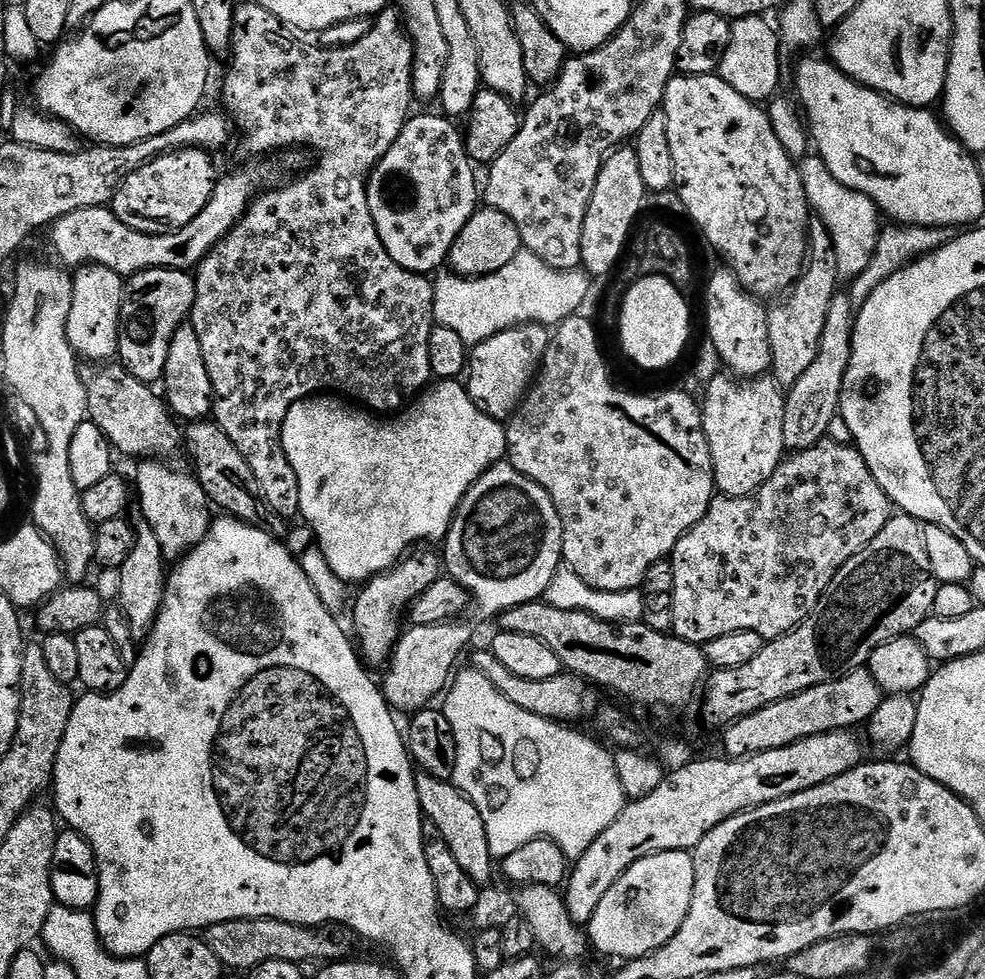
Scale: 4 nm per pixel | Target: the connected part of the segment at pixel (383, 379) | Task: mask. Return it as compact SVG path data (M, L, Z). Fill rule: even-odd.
M392 6L379 13L375 21L377 24L365 36L360 36L353 44L344 44L341 48L319 48L316 44L307 44L304 41L307 39L299 31L289 28L274 14L263 10L257 13L256 20L246 21L244 28L236 26L232 29L230 53L232 52L236 61L229 66L228 73L224 76L223 111L231 117L237 129L244 128L244 148L249 152L249 157L260 158L265 154L276 154L272 152L278 151L279 148L296 147L313 148L314 151L321 152L320 161L305 176L298 177L293 184L288 184L285 188L276 186L271 190L261 191L249 204L244 216L232 227L231 234L222 238L222 242L218 242L214 250L210 250L208 257L194 272L196 297L190 323L198 334L210 382L213 384L215 399L212 401L211 415L214 421L218 427L226 430L226 438L230 438L230 442L238 446L246 462L250 462L250 470L254 470L254 478L260 487L263 503L271 508L275 516L296 518L300 516L300 483L298 474L294 474L294 466L290 466L282 446L282 426L290 406L294 406L294 402L299 400L307 400L310 396L335 390L359 402L373 413L396 414L429 387L433 379L430 370L430 334L436 319L433 281L427 275L398 266L398 262L394 262L394 258L386 254L386 246L382 246L382 238L378 238L378 230L374 226L368 201L368 177L372 175L376 163L390 150L390 146L394 146L398 134L402 134L404 125L408 123L413 111L412 63L416 45L408 37L408 29L404 27L401 13Z

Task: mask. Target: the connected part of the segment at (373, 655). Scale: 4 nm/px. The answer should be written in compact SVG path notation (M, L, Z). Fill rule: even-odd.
M413 551L396 563L387 572L380 572L363 585L360 597L355 597L351 605L352 624L356 627L354 640L358 645L358 651L369 665L383 665L392 655L396 643L400 641L402 625L400 618L402 612L407 611L408 605L417 599L442 575L442 560L439 555L432 552ZM360 643L360 644L359 644ZM384 660L384 661L383 661ZM372 663L372 664L371 664Z

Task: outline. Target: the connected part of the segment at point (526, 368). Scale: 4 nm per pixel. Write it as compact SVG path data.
M517 324L515 328L507 328L490 338L486 338L481 344L475 345L471 349L468 357L466 369L466 387L470 398L488 416L493 416L495 420L507 421L515 416L516 409L520 407L524 397L528 395L529 388L532 387L541 364L544 363L544 355L548 349L550 332L543 324Z

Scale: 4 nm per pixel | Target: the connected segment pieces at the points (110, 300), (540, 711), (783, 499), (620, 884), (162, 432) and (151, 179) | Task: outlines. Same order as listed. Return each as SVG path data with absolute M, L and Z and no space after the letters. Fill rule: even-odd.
M85 264L75 269L72 276L70 321L80 324L112 324L112 328L69 327L68 341L81 361L108 362L119 353L120 329L116 325L120 323L124 305L125 283L125 277L101 264Z
M484 646L473 654L470 660L471 667L478 669L514 706L522 706L530 714L538 714L538 718L555 720L557 722L576 722L583 716L595 717L601 707L601 693L595 687L589 686L583 676L573 676L571 674L561 674L554 678L522 678L514 674L503 662L498 662L498 658L492 653L491 647Z
M825 438L806 450L791 453L787 458L781 460L776 468L776 473L751 496L717 495L706 510L704 517L678 542L678 546L670 557L674 570L672 632L686 642L701 646L709 644L714 638L722 638L722 634L734 634L742 630L750 630L754 634L758 634L765 642L777 640L779 636L784 636L799 626L811 614L814 606L818 606L826 586L830 586L834 574L838 574L838 570L842 566L846 566L846 562L850 562L850 558L854 558L854 554L858 554L863 548L870 546L870 542L874 542L874 538L878 538L878 534L882 534L882 526L886 526L886 522L890 522L893 514L892 499L888 497L886 490L882 490L882 486L878 486L874 474L870 474L870 466L866 466L862 454L852 444L839 444Z
M659 852L642 858L630 866L606 890L606 898L598 902L594 918L586 925L591 947L604 956L621 956L621 961L636 960L656 952L686 922L690 902L694 898L694 862L692 852Z
M84 364L80 367L80 377L86 387L87 417L92 420L111 442L120 455L140 456L139 458L170 458L168 456L183 447L183 429L173 418L165 401L154 394L155 389L134 378L121 364Z
M177 148L165 152L163 156L154 157L138 170L134 170L134 174L130 174L130 178L126 178L126 182L122 182L122 186L117 190L110 205L112 213L122 222L126 222L126 226L150 234L173 232L186 226L186 222L194 222L194 218L198 218L202 206L206 206L206 202L210 202L212 191L216 189L218 171L216 172L216 168L208 156L211 155L202 148Z

